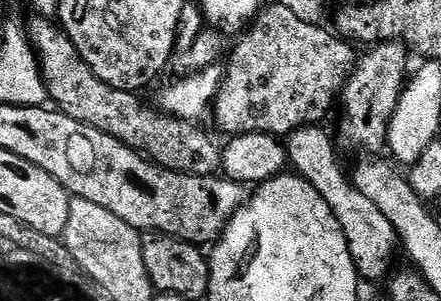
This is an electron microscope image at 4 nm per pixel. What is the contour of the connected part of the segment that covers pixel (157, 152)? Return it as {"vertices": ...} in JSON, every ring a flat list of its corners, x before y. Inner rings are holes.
{"vertices":[[33,17,27,30,45,83,46,96,53,99,52,106,67,117,91,125,138,153,144,153,152,162,167,171,182,171,184,175,212,175,219,167,219,147,209,135,197,128,198,124,176,119,160,109,148,111,131,91,120,91,107,85,82,61,77,46,69,40,60,26,48,23,48,18]]}

